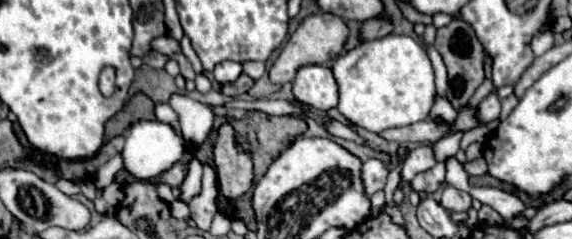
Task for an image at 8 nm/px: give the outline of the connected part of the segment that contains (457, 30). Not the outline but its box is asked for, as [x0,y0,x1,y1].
[435,17,485,109]

